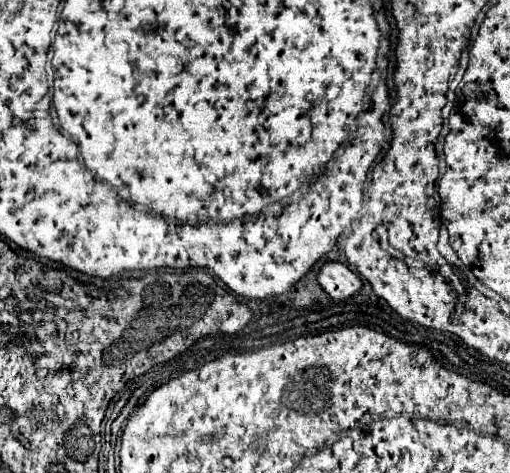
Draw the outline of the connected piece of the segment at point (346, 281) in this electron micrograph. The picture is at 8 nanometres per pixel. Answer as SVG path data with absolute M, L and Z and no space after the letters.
M328 261L322 265L318 273L318 283L334 301L344 301L362 287L360 277L354 271L350 271L344 263L336 261Z

